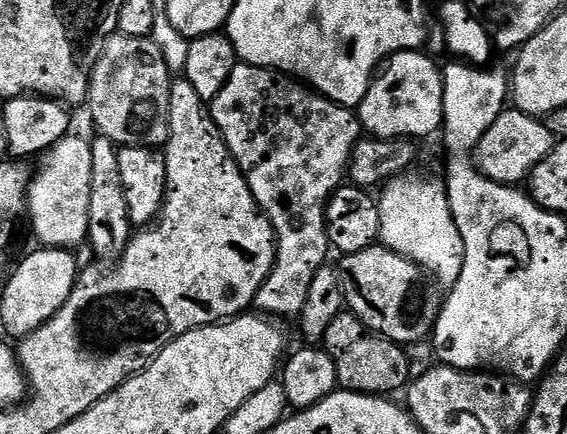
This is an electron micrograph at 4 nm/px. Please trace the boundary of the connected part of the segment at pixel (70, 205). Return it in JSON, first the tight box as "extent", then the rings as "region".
{"extent":[27,136,91,248],"region":[[[67,136],[40,155],[41,167],[35,170],[29,183],[27,218],[33,221],[33,234],[45,248],[77,248],[89,237],[89,209],[91,208],[91,142],[87,137]]]}

